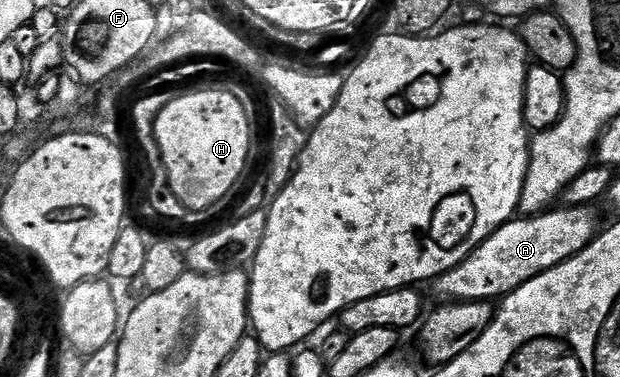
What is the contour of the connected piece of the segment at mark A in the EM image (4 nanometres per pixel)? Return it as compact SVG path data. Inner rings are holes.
M563 205L562 210L558 209L551 208L533 216L515 216L505 222L463 262L456 264L456 268L433 279L435 296L446 304L501 300L528 280L564 264L598 237L600 225L591 207Z

